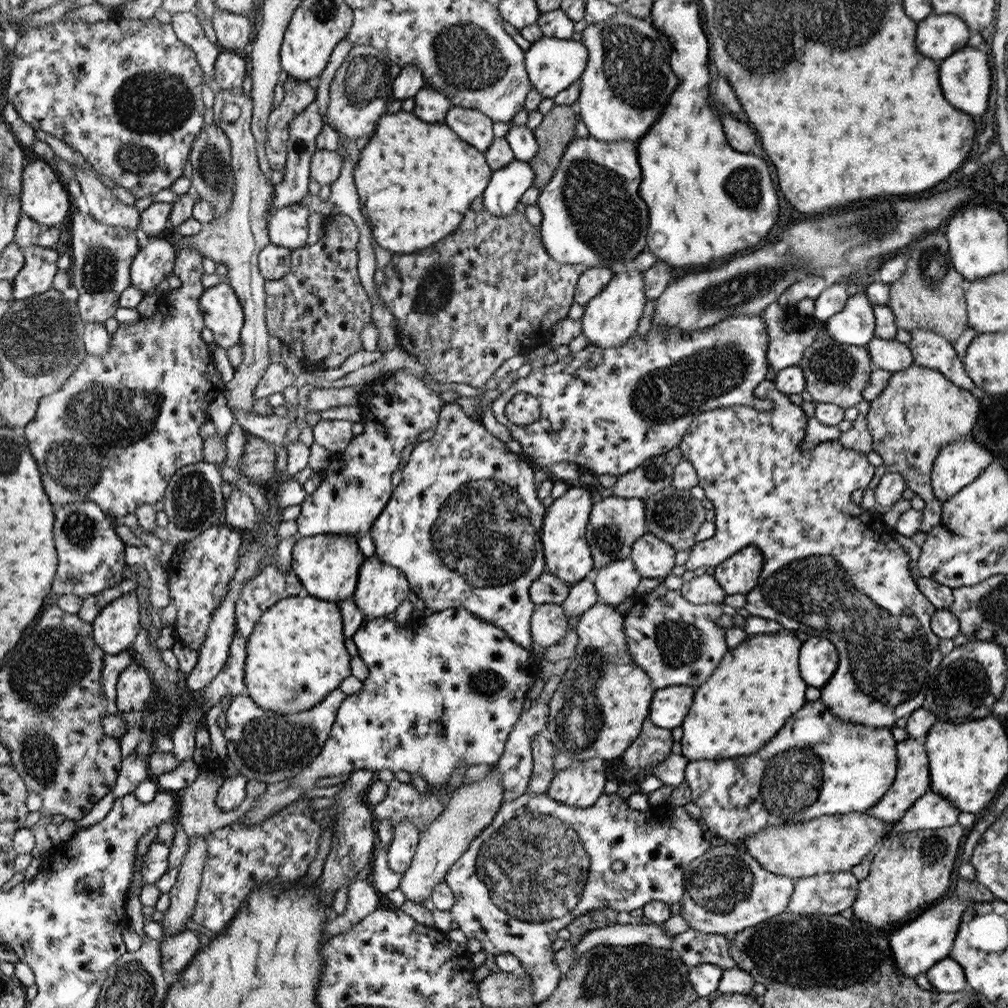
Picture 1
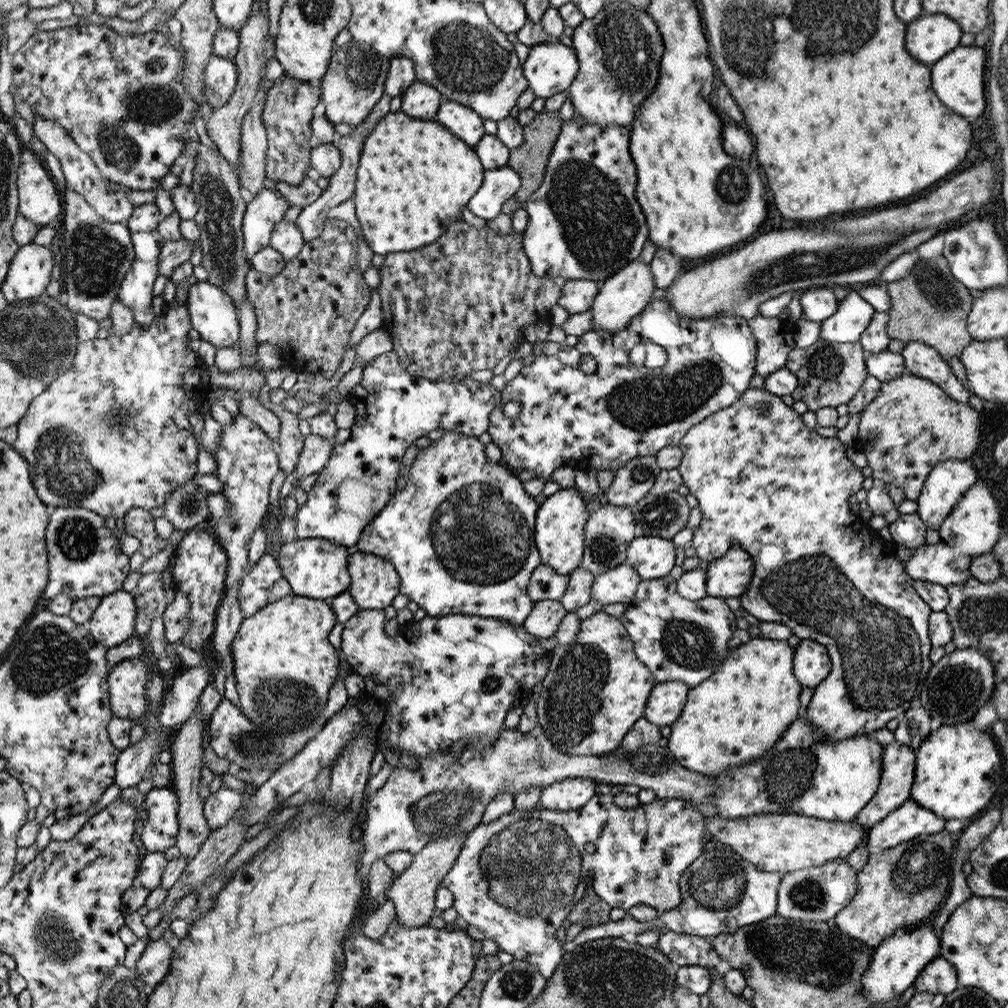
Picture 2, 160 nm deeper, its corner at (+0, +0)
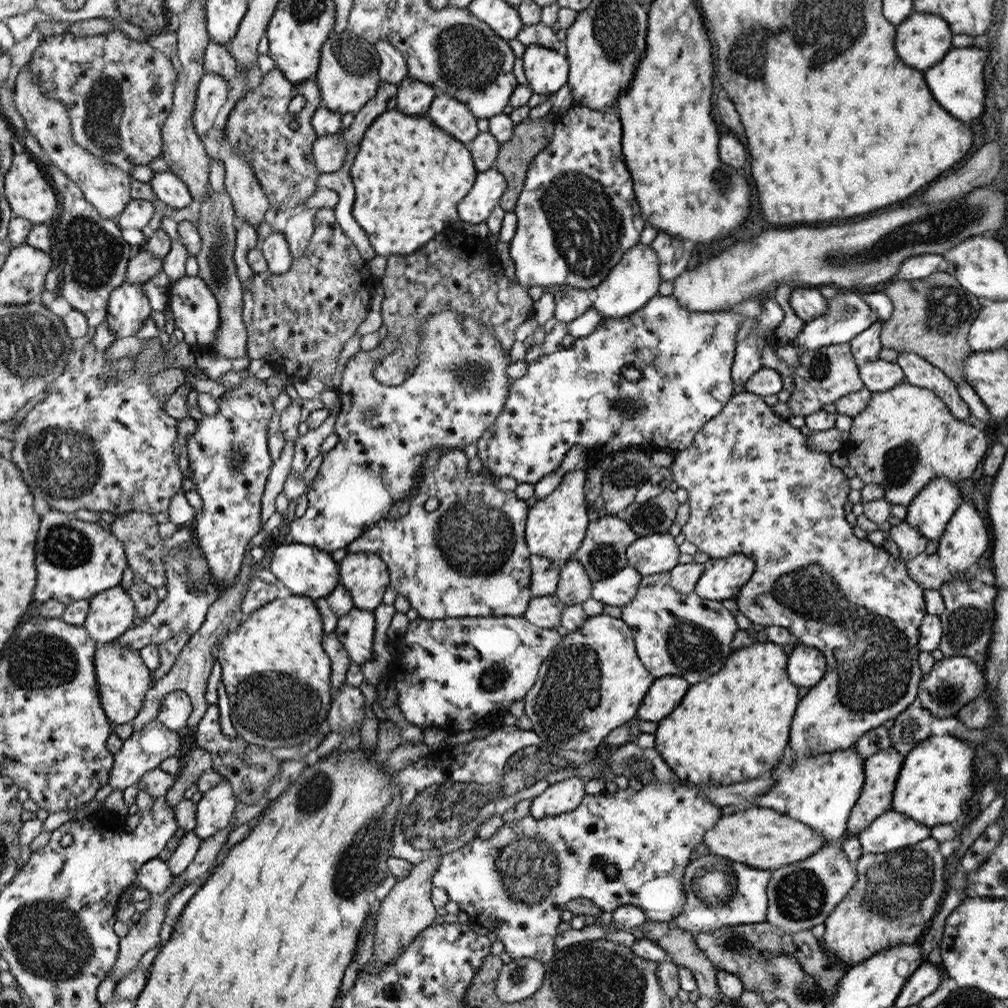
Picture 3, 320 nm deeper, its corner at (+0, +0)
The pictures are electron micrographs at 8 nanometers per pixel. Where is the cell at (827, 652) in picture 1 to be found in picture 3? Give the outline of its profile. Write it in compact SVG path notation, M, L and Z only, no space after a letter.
M797 643L789 658L789 675L798 686L809 689L828 672L828 662L821 650Z

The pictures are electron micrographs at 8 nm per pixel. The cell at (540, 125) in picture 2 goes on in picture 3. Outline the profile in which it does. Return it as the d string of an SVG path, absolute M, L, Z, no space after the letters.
M546 115L540 119L518 123L514 127L510 140L500 144L500 153L498 153L494 168L504 175L507 182L505 194L499 202L506 212L512 212L516 208L518 197L525 188L525 178L528 176L529 166L532 165L533 158L548 145L552 134L555 134L554 124L552 124L552 120L548 120L548 115Z

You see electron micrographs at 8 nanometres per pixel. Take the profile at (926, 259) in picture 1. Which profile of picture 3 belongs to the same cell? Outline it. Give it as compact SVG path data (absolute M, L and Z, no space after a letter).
M945 270L909 282L893 279L884 292L891 299L893 312L884 323L879 336L881 345L893 348L899 354L908 352L920 355L928 363L944 371L955 384L966 381L964 360L972 352L967 341L968 334L984 302L970 295Z

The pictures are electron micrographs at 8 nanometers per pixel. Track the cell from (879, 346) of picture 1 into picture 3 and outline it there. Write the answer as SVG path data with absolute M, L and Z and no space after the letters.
M876 360L860 365L860 375L865 388L870 391L884 391L894 388L905 381L905 376L898 364Z

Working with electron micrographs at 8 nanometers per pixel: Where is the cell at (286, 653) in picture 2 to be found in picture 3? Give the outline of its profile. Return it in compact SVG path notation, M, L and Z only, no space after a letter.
M290 595L265 604L229 631L215 654L221 664L221 683L230 700L230 720L237 736L247 744L274 748L301 745L314 734L314 726L329 716L330 657L322 650L322 620L315 600Z

